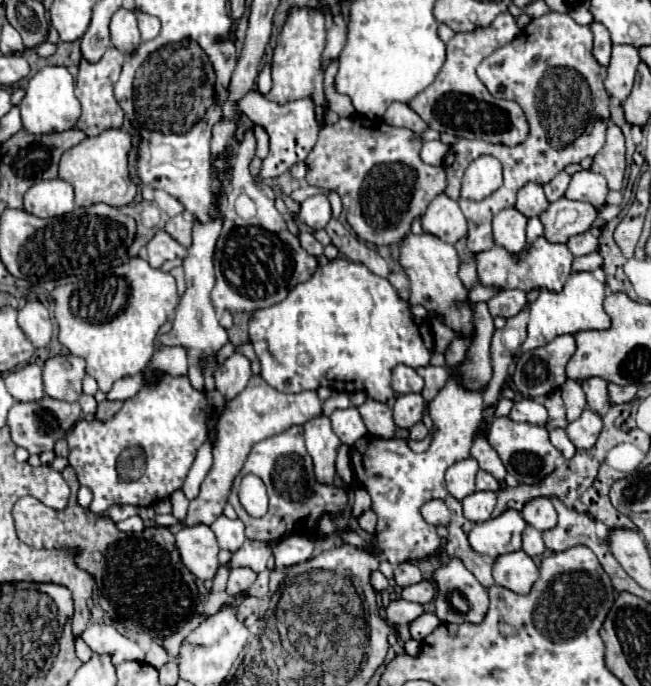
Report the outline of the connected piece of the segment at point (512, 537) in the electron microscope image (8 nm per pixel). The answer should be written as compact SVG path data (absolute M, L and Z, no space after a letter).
M507 509L495 519L475 523L475 527L469 533L469 545L479 555L497 559L505 553L521 549L521 533L525 525L527 523L523 521L519 511Z

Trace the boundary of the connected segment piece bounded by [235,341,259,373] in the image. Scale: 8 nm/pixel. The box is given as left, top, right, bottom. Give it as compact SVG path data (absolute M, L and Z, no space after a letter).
M245 341L245 343L237 345L235 351L237 351L237 353L245 353L245 357L249 357L249 361L251 361L253 373L259 373L259 365L257 365L257 357L255 357L255 353L253 353L253 345L251 345L251 341Z

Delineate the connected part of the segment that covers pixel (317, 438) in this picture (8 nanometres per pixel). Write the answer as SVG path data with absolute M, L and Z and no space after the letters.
M321 416L307 422L305 443L307 443L307 451L315 463L315 477L321 483L333 483L335 459L337 459L341 441L333 433L329 417Z

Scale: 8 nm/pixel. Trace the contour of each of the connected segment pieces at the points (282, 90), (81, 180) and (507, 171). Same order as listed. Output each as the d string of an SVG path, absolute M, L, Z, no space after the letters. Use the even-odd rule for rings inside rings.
M295 7L289 11L289 17L279 33L277 47L271 59L271 77L273 87L267 93L269 101L287 103L303 97L311 97L317 107L321 107L321 115L325 113L325 97L321 87L321 53L325 47L325 17L319 9Z
M107 129L97 137L87 137L79 145L63 153L59 163L59 177L75 187L75 205L89 207L95 203L107 203L113 207L129 205L137 195L137 185L129 175L129 151L133 147L133 135L123 129Z
M547 13L531 19L531 23L521 29L511 43L497 49L477 67L479 79L493 97L511 99L521 105L531 131L529 137L515 147L493 145L477 139L459 139L443 161L447 173L445 195L459 203L469 223L467 247L473 253L493 247L491 217L507 207L513 207L515 195L525 183L533 181L545 185L567 165L581 163L585 157L593 157L603 147L609 125L609 95L603 87L607 69L597 63L591 49L593 33L589 27L575 23L565 13ZM581 83L587 87L579 87ZM481 155L491 155L501 161L503 185L483 201L469 201L459 195L461 175L467 165Z

